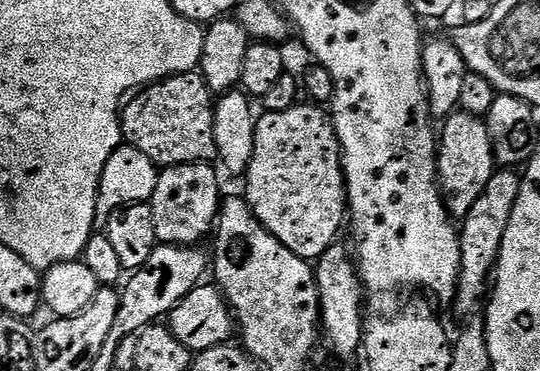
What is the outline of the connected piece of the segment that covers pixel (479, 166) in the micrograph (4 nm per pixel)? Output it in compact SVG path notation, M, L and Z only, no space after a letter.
M459 109L441 123L438 181L442 187L442 196L446 200L446 208L455 219L465 218L468 208L476 204L476 196L480 196L480 192L484 192L488 185L488 180L492 180L495 169L492 136L481 117Z

